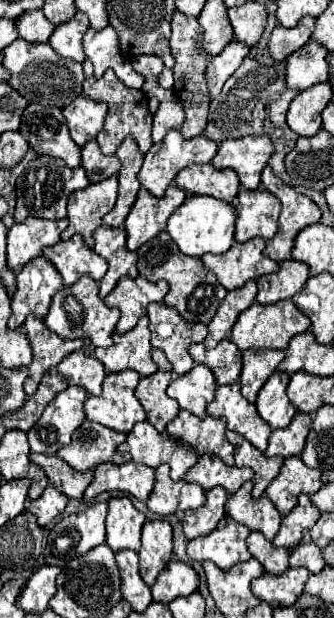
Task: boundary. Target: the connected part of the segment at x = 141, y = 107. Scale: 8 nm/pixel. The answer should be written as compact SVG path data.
M89 59L83 62L83 70L85 74L85 82L83 82L83 96L91 98L95 102L105 102L109 106L107 118L105 118L105 126L103 130L97 134L97 142L103 154L115 154L117 146L123 142L123 138L133 136L133 140L137 142L141 154L147 154L147 150L153 146L151 140L151 122L153 122L153 114L149 111L148 100L146 94L142 90L127 88L125 84L117 76L113 70L105 70L105 74L97 80L93 78L93 66Z

